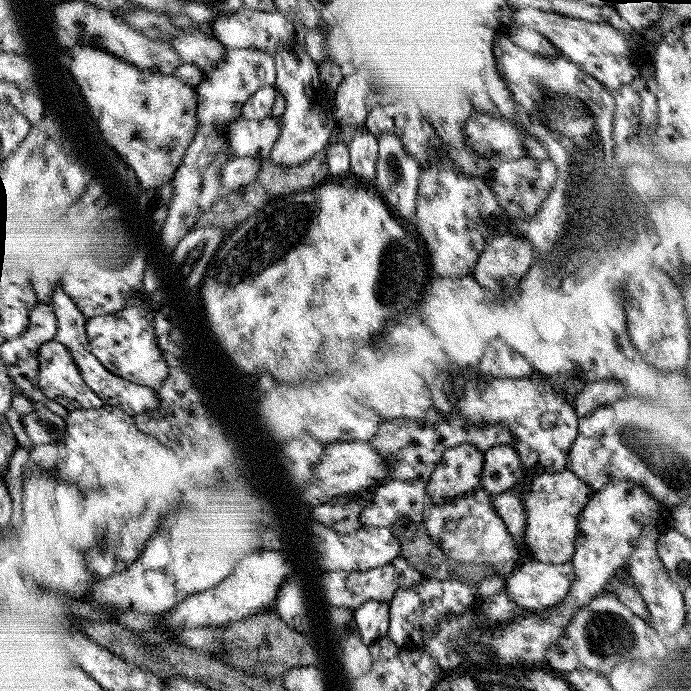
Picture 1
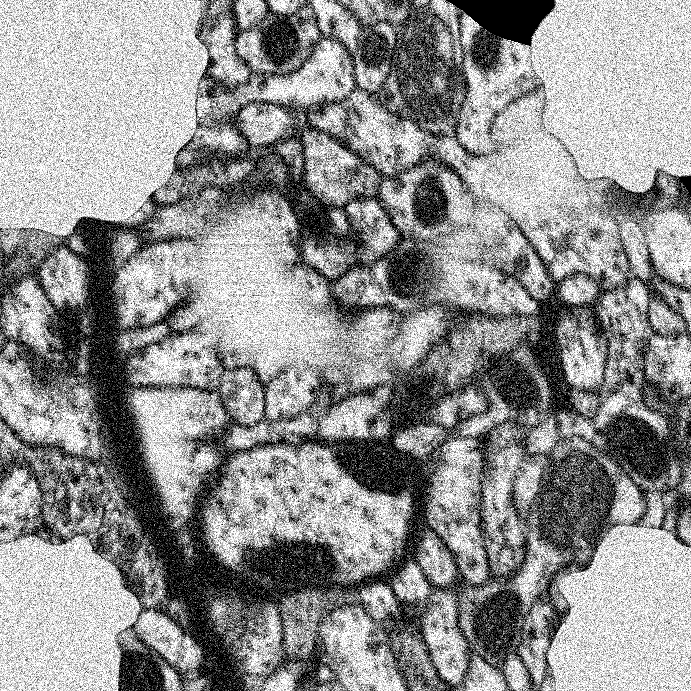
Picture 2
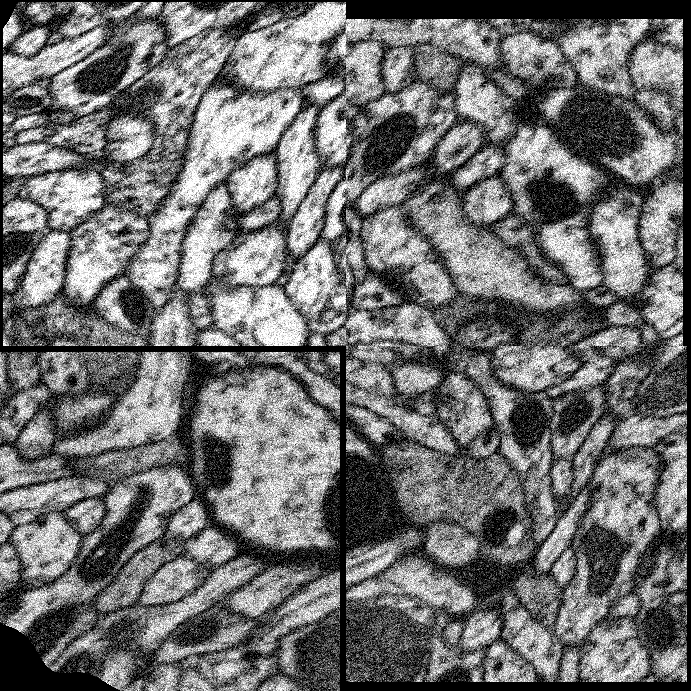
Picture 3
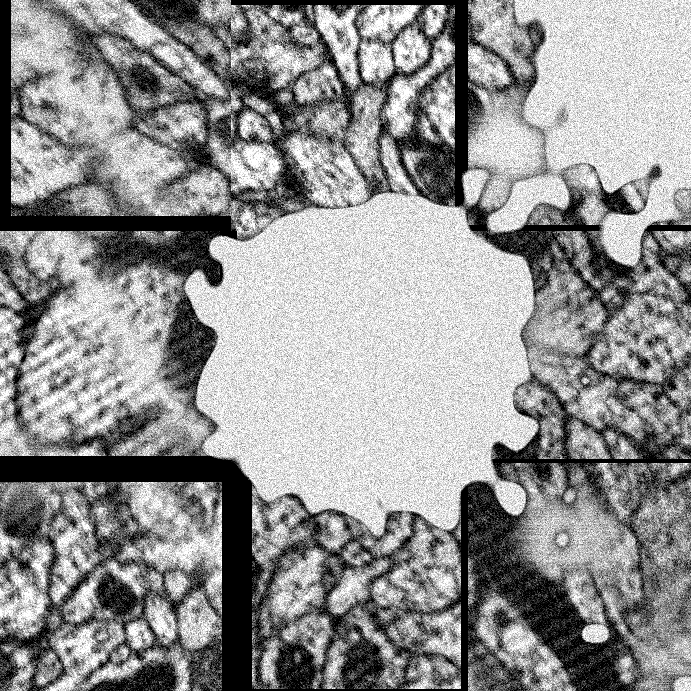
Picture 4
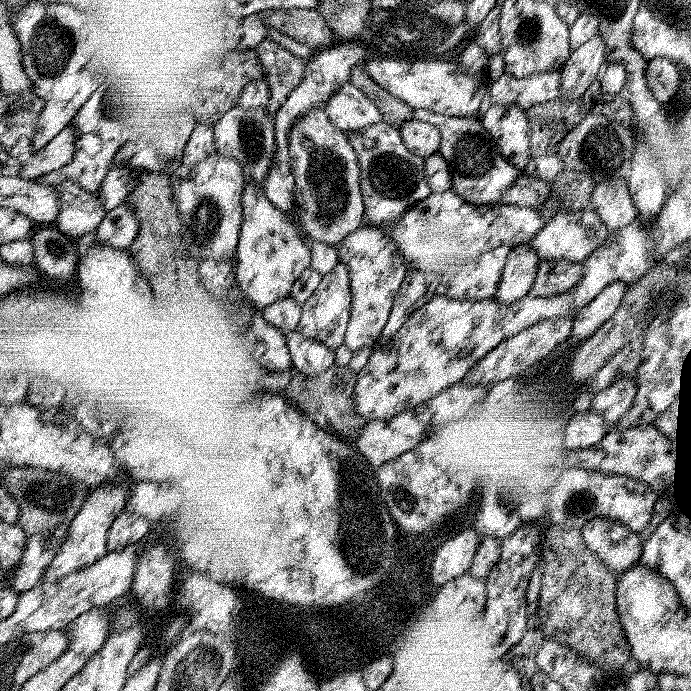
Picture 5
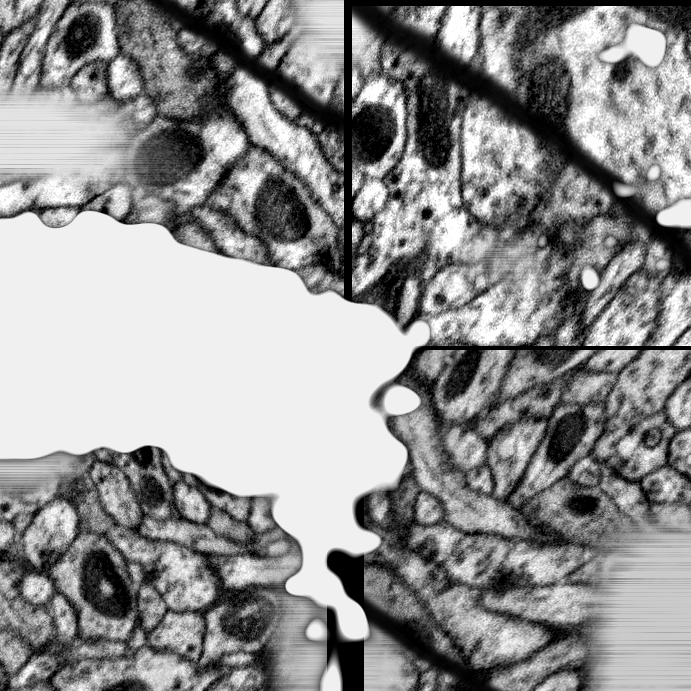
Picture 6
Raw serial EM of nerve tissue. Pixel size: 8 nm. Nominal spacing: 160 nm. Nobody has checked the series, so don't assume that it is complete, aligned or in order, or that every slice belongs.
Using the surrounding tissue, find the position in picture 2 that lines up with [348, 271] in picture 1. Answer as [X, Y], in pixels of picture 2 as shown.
[315, 489]

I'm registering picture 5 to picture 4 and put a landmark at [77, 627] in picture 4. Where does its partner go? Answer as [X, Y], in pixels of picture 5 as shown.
[513, 59]

